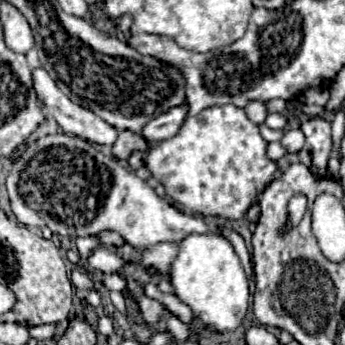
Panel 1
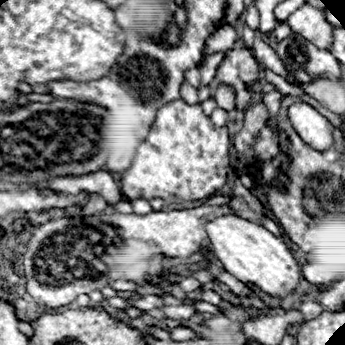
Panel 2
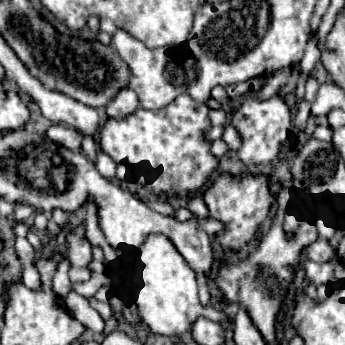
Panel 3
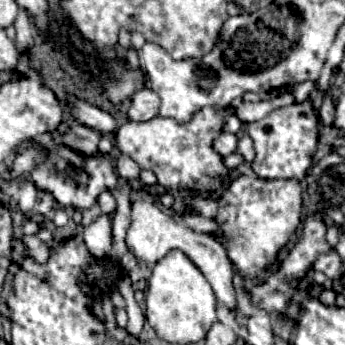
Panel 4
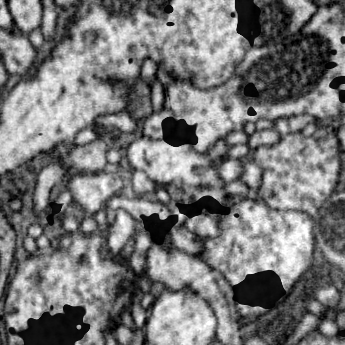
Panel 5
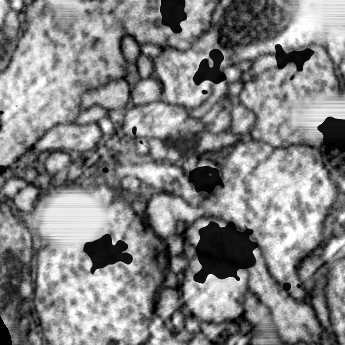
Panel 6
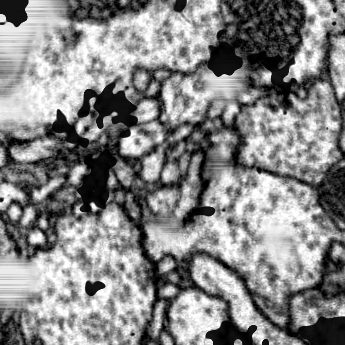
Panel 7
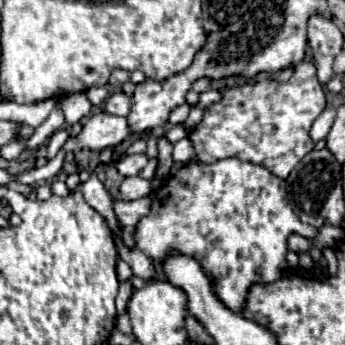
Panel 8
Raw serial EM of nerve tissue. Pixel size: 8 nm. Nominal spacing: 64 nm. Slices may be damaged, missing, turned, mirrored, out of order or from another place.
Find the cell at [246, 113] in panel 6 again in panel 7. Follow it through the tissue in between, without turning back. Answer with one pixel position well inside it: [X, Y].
[226, 145]

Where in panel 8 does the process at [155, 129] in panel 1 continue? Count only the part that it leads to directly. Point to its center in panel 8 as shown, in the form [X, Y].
[119, 104]

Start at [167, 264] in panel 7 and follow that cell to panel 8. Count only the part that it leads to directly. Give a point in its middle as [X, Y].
[128, 213]

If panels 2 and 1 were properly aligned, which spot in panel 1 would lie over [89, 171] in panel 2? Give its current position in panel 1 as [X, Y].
[130, 121]

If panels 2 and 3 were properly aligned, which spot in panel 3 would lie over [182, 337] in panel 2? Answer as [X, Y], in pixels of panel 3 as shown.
[52, 306]

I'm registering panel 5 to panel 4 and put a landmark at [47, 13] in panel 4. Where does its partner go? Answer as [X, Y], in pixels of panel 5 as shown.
[73, 25]

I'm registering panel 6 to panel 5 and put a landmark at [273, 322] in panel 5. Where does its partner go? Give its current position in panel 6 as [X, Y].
[303, 258]

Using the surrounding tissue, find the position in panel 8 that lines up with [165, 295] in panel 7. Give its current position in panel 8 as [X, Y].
[125, 284]

